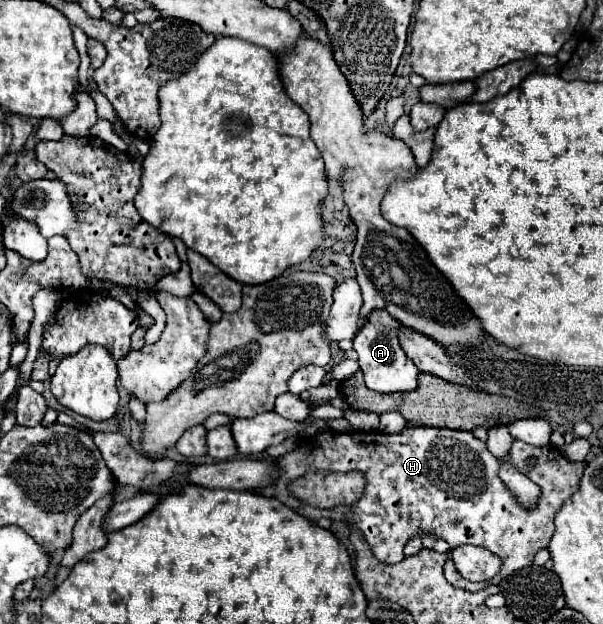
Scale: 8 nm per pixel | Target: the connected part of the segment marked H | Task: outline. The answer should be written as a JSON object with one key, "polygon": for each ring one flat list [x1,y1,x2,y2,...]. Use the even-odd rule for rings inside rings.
{"polygon":[[407,426,403,434,383,434,381,430,373,432,323,432,315,436,307,436,299,442,299,446,285,454,281,460,281,476,269,488,257,488,263,496,273,496,287,507,306,518,320,518,320,509,304,504,290,495,288,486,305,472,351,472,359,470,365,474,367,486,363,490,363,498,343,510,347,522,355,522,369,542,373,554,379,562,397,564,405,558,403,548,407,540,415,534,433,532,437,538,445,538,451,548,461,544,475,544,497,554,503,564,501,572,489,582,469,582,465,580,453,562,445,562,445,578,451,586,463,588,469,592,483,590,487,584,499,584,511,572,517,572,525,566,533,564,535,554,541,548,549,546,549,540,555,532,555,512,563,506,563,502,579,490,579,480,585,470,585,462,567,460,561,450,553,446,531,446,515,440,509,450,511,464,521,470,541,486,543,494,539,504,533,510,525,510,513,498,509,488,499,478,501,460,495,458,485,442,477,440,471,432,463,430,439,430,439,428,423,428,423,426],[519,456,537,456,537,466,533,470,525,470]]}

